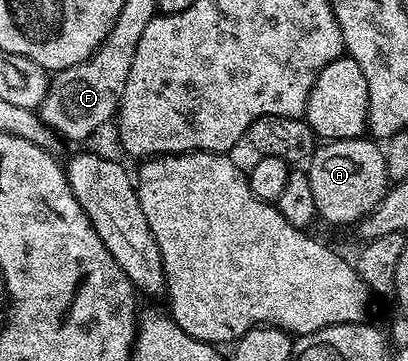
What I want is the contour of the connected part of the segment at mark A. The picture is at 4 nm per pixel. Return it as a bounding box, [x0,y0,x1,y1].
[307,136,391,227]

